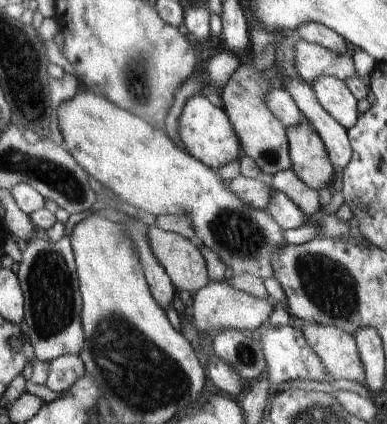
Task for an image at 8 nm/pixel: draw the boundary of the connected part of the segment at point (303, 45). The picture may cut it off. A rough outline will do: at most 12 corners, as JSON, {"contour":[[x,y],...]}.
{"contour":[[300,38],[297,75],[310,86],[321,75],[355,77],[354,50],[333,53]]}

